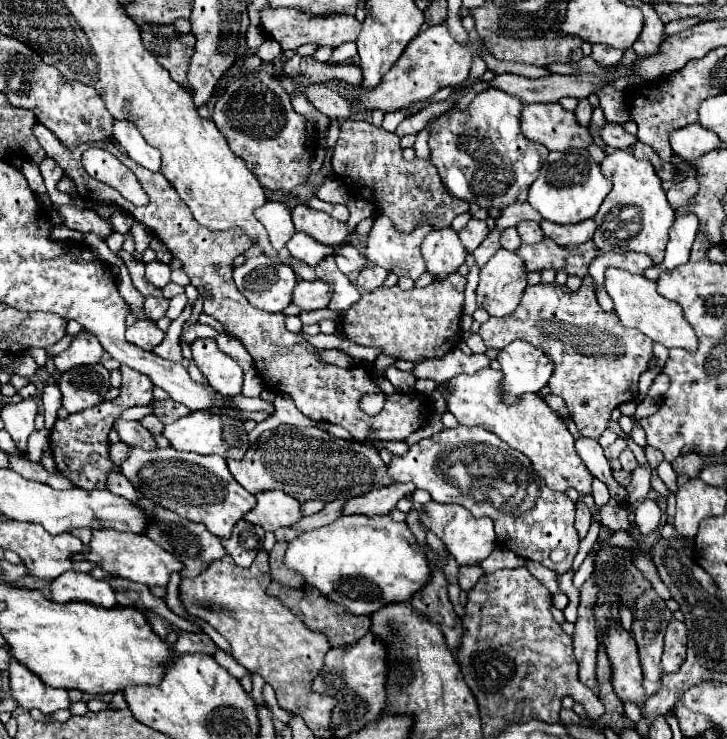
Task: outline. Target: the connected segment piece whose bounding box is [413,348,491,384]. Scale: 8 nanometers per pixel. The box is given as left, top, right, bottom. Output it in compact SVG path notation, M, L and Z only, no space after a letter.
M453 348L445 358L429 358L423 362L417 362L413 376L415 378L431 378L435 382L445 382L451 380L457 374L473 374L479 372L481 368L489 368L491 358L485 354L471 354L465 356L459 348Z

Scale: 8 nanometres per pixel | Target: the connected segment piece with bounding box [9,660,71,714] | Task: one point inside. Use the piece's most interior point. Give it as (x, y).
(30, 692)

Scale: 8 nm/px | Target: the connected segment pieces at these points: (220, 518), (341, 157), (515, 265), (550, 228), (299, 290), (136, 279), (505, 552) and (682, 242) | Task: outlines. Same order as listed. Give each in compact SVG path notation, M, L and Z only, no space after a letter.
M131 448L129 458L121 464L121 472L133 486L149 500L157 502L163 508L177 512L187 520L203 524L209 532L221 540L231 536L233 524L253 510L257 500L249 494L227 468L225 458L221 456L201 456L191 452L179 452L175 448L155 448L151 452L141 448Z
M345 120L339 128L339 140L337 140L337 146L333 152L333 170L345 182L349 194L371 202L379 214L389 216L397 224L397 230L403 230L403 232L413 230L417 226L417 222L421 222L421 220L429 220L435 230L449 228L451 220L455 216L469 212L469 202L449 196L447 188L443 186L437 170L433 168L433 164L429 160L415 158L415 160L407 162L401 152L403 150L399 146L399 138L395 134L391 134L383 128L377 128L365 120Z
M501 248L481 268L479 286L477 286L477 306L487 310L489 316L497 316L497 318L507 316L519 306L525 288L527 288L527 272L525 272L523 260L515 252L509 252L509 250Z
M543 220L541 228L543 228L545 236L551 238L559 246L583 244L583 242L591 240L595 234L595 222L593 220L585 220L581 224L571 224L571 226L561 226L561 224L553 224L553 222Z
M313 280L313 282L297 282L293 290L293 304L299 306L301 310L319 310L327 308L333 292L331 286L323 280Z
M119 252L119 258L127 264L127 268L129 268L129 274L131 274L131 278L133 278L133 286L147 298L147 296L157 296L157 298L163 298L163 292L159 290L159 288L153 288L153 284L149 284L147 280L145 280L145 264L143 262L135 262L133 260L133 256L131 254L127 254L127 252Z
M497 546L489 558L485 558L481 562L481 568L491 574L495 570L501 570L501 568L517 568L517 566L525 566L525 558L517 556L513 550L505 548L505 546Z
M685 214L685 216L677 216L673 226L669 228L669 244L665 248L665 260L659 266L651 266L643 272L643 276L647 280L657 280L661 272L673 270L681 264L685 264L689 260L689 252L691 252L691 244L695 240L695 232L697 232L699 220L693 214Z

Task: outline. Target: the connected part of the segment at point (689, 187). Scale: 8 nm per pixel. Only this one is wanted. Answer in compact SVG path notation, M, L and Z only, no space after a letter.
M689 176L687 180L675 184L671 190L667 190L667 200L675 210L681 206L689 206L693 196L697 194L697 188L699 188L699 184L697 184L695 176Z

